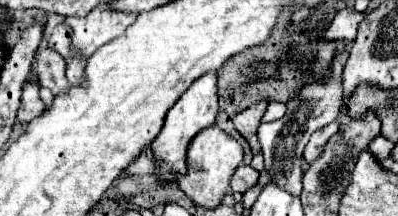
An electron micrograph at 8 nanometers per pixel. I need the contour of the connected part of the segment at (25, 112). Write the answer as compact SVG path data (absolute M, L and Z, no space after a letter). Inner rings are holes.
M26 82L24 84L22 102L20 102L20 108L18 108L18 114L16 114L16 118L18 118L20 124L30 122L38 114L42 114L42 110L46 108L44 102L40 100L40 96L38 96L38 90L40 90L40 86L36 82Z

